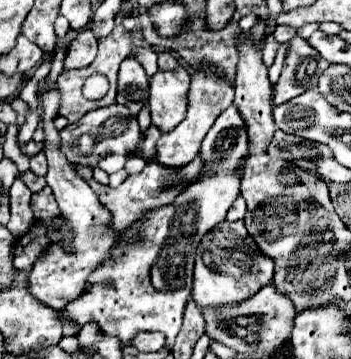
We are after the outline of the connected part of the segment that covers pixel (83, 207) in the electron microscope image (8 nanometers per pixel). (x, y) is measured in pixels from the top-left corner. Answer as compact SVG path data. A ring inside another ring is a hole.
M39 82L37 96L41 98L41 106L43 106L41 120L43 120L43 130L45 130L45 156L49 162L49 172L45 178L61 206L61 212L65 214L65 218L69 218L69 226L73 226L73 234L77 234L77 242L73 242L73 254L65 254L65 250L61 250L61 246L49 246L47 252L37 258L33 270L29 272L27 286L29 286L29 292L41 304L45 304L53 310L61 310L61 306L65 306L65 302L69 302L69 298L77 298L77 294L81 294L81 290L85 288L85 278L89 276L89 272L95 270L95 266L101 262L101 258L105 258L105 254L109 254L111 246L115 244L117 234L109 226L109 220L111 220L109 210L105 210L99 204L97 194L77 174L75 164L69 162L63 152L59 152L61 138L59 138L59 130L55 128L55 118L59 118L61 96L59 96L57 84L47 86L45 82Z

